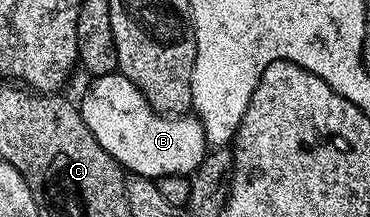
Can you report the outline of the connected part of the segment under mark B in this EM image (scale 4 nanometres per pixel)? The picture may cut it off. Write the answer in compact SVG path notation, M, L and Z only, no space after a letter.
M116 70L104 76L94 77L90 81L87 93L83 96L83 101L78 101L77 107L85 126L89 128L89 134L97 138L101 150L109 154L119 167L130 173L131 176L145 176L149 180L158 182L163 176L185 176L190 177L203 161L203 157L209 151L202 130L202 124L194 114L164 114L153 110L141 90L129 82L122 72Z

